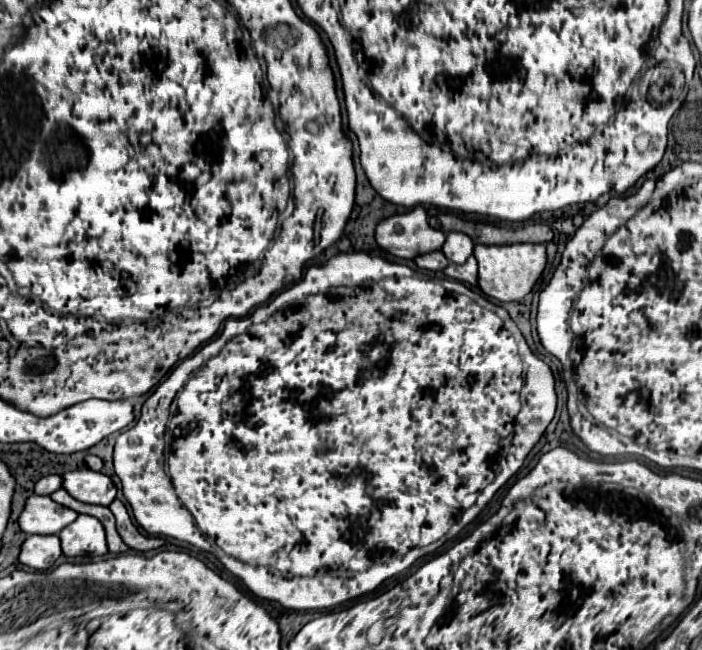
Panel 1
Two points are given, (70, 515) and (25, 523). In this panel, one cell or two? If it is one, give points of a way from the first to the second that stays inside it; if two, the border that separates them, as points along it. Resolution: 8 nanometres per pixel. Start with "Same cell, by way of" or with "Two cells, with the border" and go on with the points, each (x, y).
Same cell, by way of (48, 524)

